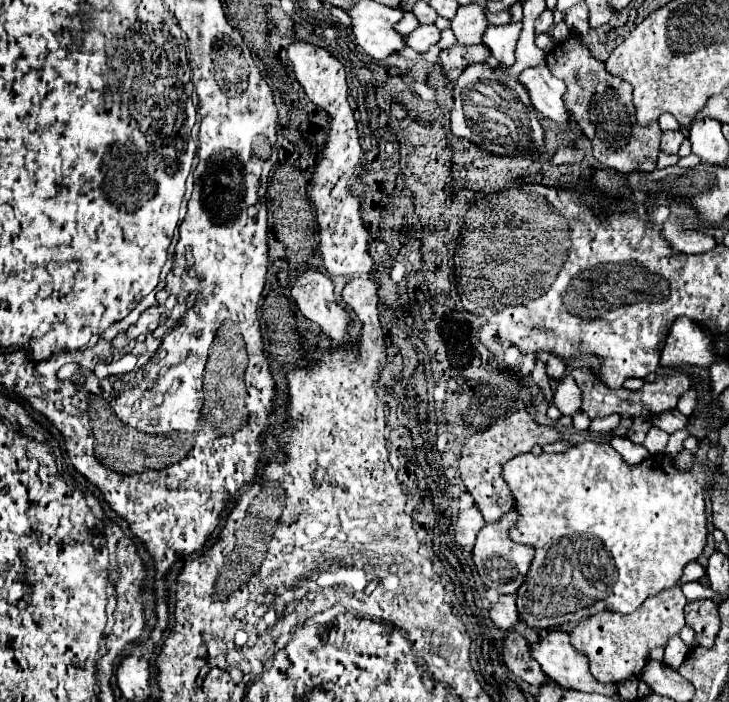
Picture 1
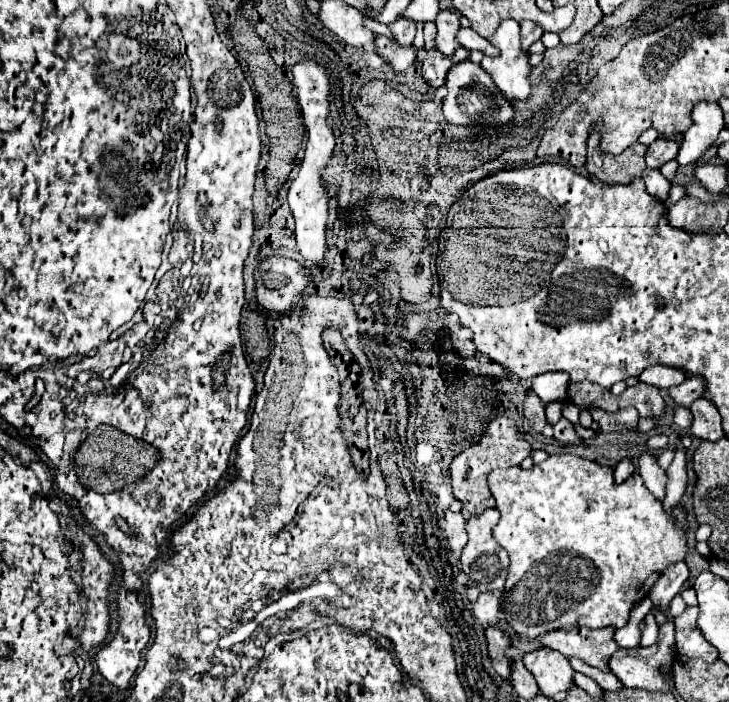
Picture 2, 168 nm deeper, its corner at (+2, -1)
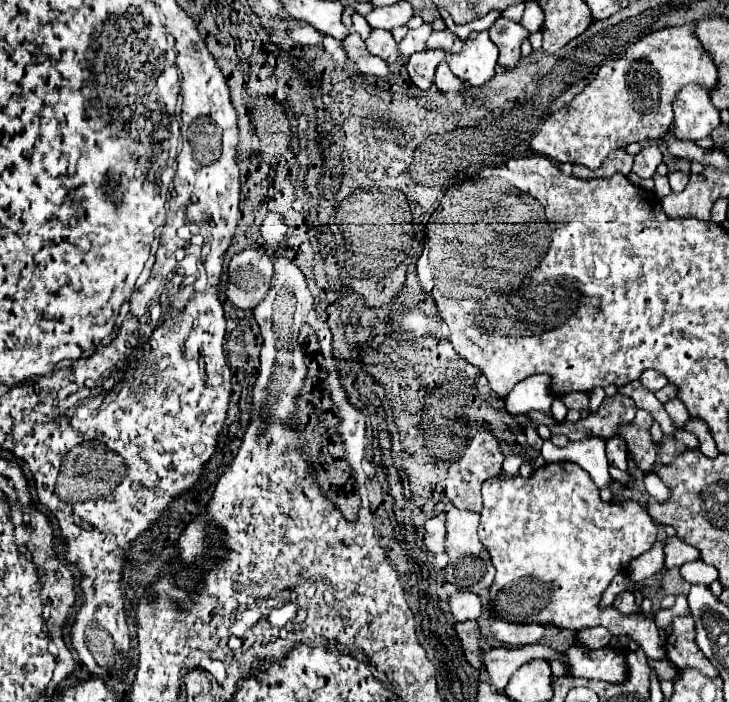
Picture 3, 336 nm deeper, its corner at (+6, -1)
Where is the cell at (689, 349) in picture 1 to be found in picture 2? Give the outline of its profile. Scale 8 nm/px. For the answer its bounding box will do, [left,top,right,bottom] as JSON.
[639,366,685,390]

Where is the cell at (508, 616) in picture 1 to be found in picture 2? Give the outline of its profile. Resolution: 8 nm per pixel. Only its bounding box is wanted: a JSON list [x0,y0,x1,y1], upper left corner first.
[471,592,499,626]

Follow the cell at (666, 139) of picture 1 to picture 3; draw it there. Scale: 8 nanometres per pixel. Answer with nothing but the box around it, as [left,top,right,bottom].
[633,144,663,178]

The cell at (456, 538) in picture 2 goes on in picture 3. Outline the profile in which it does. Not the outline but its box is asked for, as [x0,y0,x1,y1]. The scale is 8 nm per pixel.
[425,516,445,554]

